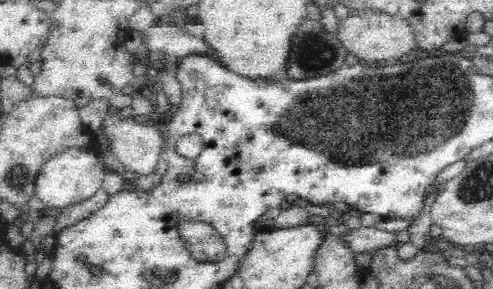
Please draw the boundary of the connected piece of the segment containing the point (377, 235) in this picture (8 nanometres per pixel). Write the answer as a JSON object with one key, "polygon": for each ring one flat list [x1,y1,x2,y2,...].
{"polygon":[[365,223,362,227,349,231,342,238,349,242,353,253,364,253,374,248,399,246,395,234,375,229,372,224]]}

